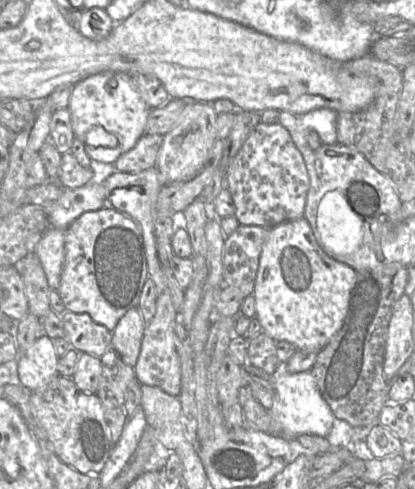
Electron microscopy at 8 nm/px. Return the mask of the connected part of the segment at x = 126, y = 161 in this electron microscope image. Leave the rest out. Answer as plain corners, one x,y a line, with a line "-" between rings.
144,134
129,151
114,162
118,172
139,173
156,167
158,151
164,135

